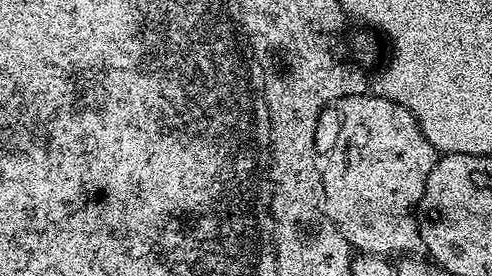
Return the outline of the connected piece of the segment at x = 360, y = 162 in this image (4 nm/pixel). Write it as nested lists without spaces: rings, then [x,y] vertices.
[[[378,94],[347,96],[347,106],[337,108],[345,110],[345,114],[353,112],[355,118],[351,122],[357,126],[355,130],[355,156],[347,156],[347,164],[343,164],[343,186],[323,186],[325,190],[325,210],[329,218],[341,230],[341,234],[358,253],[399,258],[404,254],[415,254],[423,248],[423,239],[419,233],[417,209],[425,194],[425,184],[433,170],[437,153],[425,138],[417,118],[405,106],[393,102]]]

